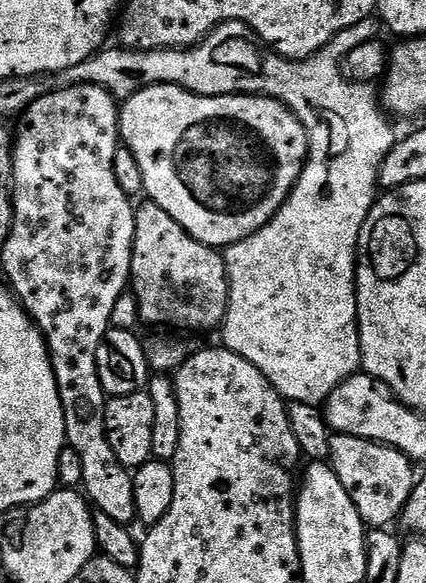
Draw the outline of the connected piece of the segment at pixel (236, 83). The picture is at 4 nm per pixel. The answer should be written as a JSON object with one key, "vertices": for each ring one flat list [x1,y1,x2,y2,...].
{"vertices":[[369,19,362,23,354,23,346,31,342,31,324,49,319,49,313,57,308,57,304,61,289,61,286,57,280,57,272,52,267,45,261,43,256,34,243,25,240,21,227,21,216,26,203,41,193,45,190,49,126,49,123,47,105,47,99,53,93,53,88,62,88,77,80,77,80,85,97,85,106,91,110,91,117,99,127,99,133,97,140,89,145,89,151,85,177,85,191,93,197,93,203,97,226,97,229,95,263,95,275,97,293,113,302,123,302,127,308,131,308,160,304,163,304,170,298,179,298,183,292,188,292,194,286,199,284,206,277,211,274,219,266,223,254,235,242,239,238,243,227,246,223,250,222,256,224,266,228,268,228,313,224,316,222,334,224,333,223,348,237,353,242,359,246,359,267,379,276,392,284,398,285,402,306,403,307,405,323,406,336,388,342,384,347,377,353,377,361,372,360,363,360,340,358,339,358,303,356,302,356,248,360,242,360,232,370,215,373,205,378,200,378,186,380,183,380,168,386,159,386,155,394,148,398,140,398,133,392,130,389,114,386,112,381,94,375,84,363,85,357,81,350,81,344,75,342,62,344,56,354,47,358,47,367,41,377,40,375,20]]}

